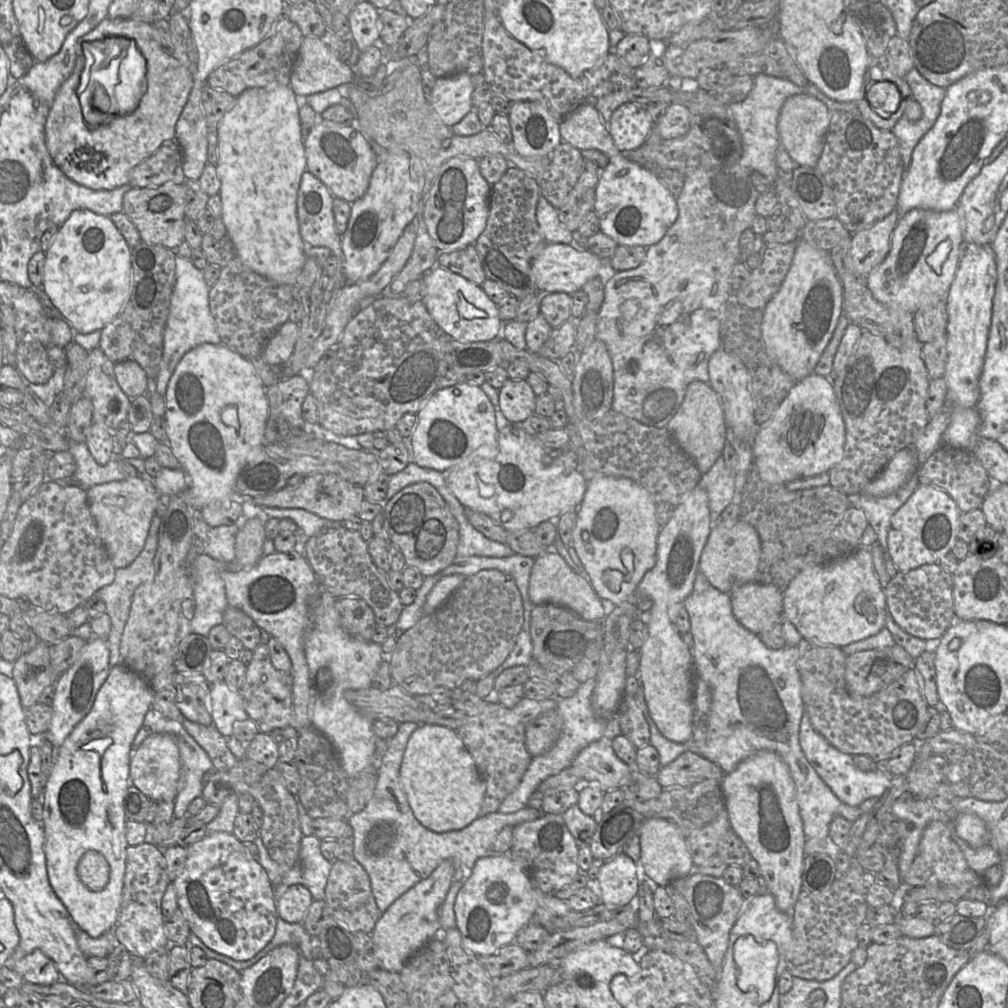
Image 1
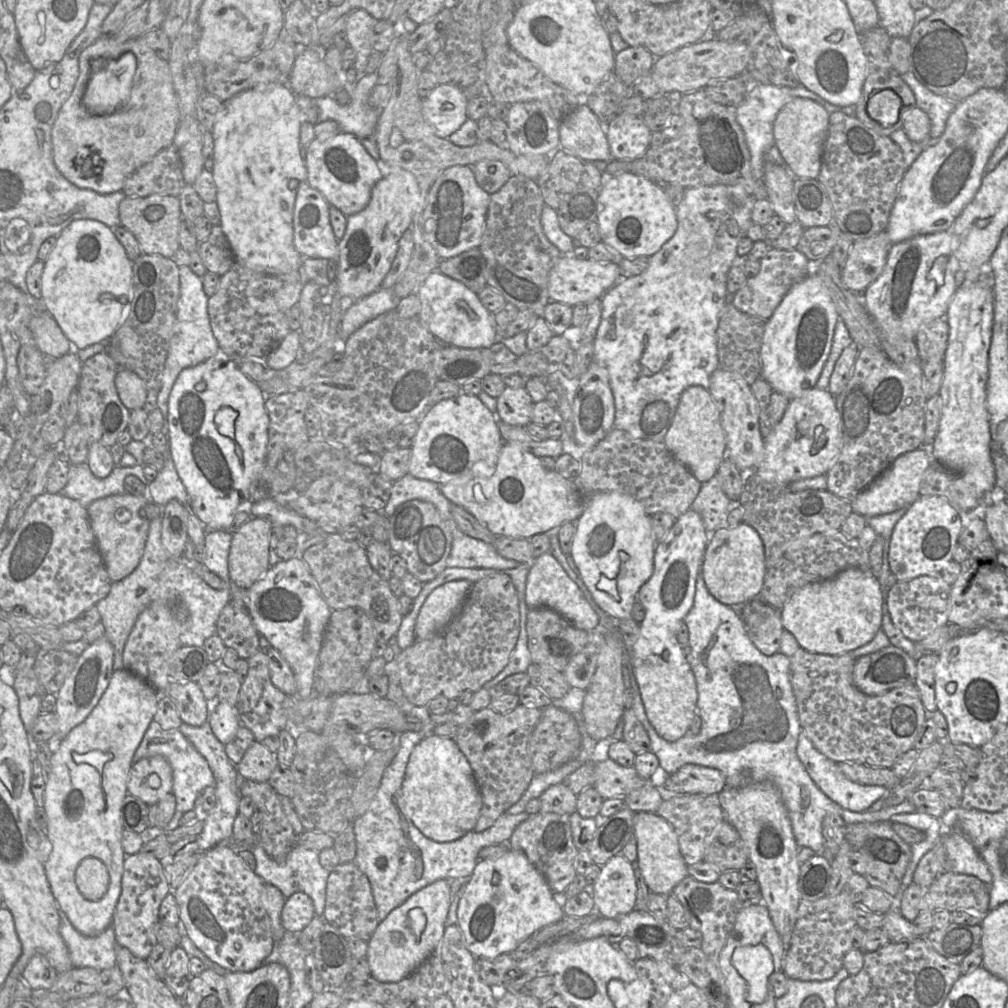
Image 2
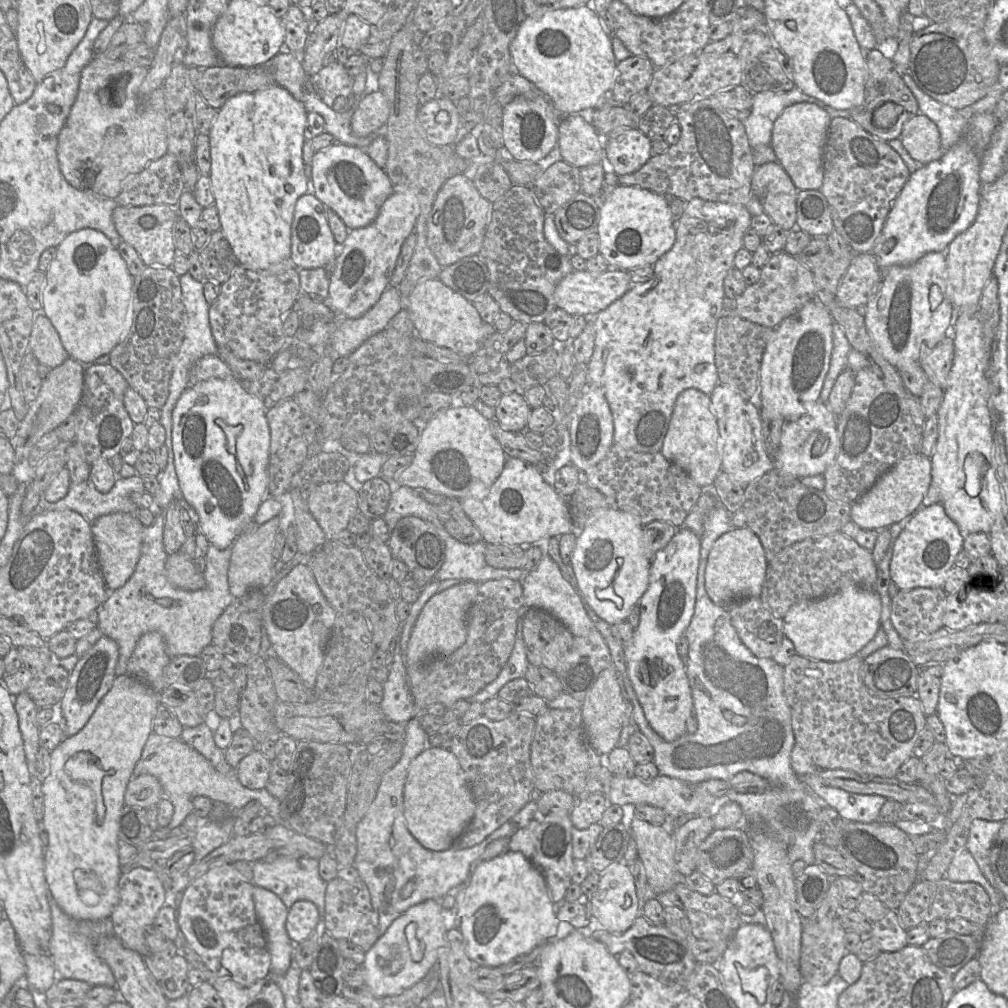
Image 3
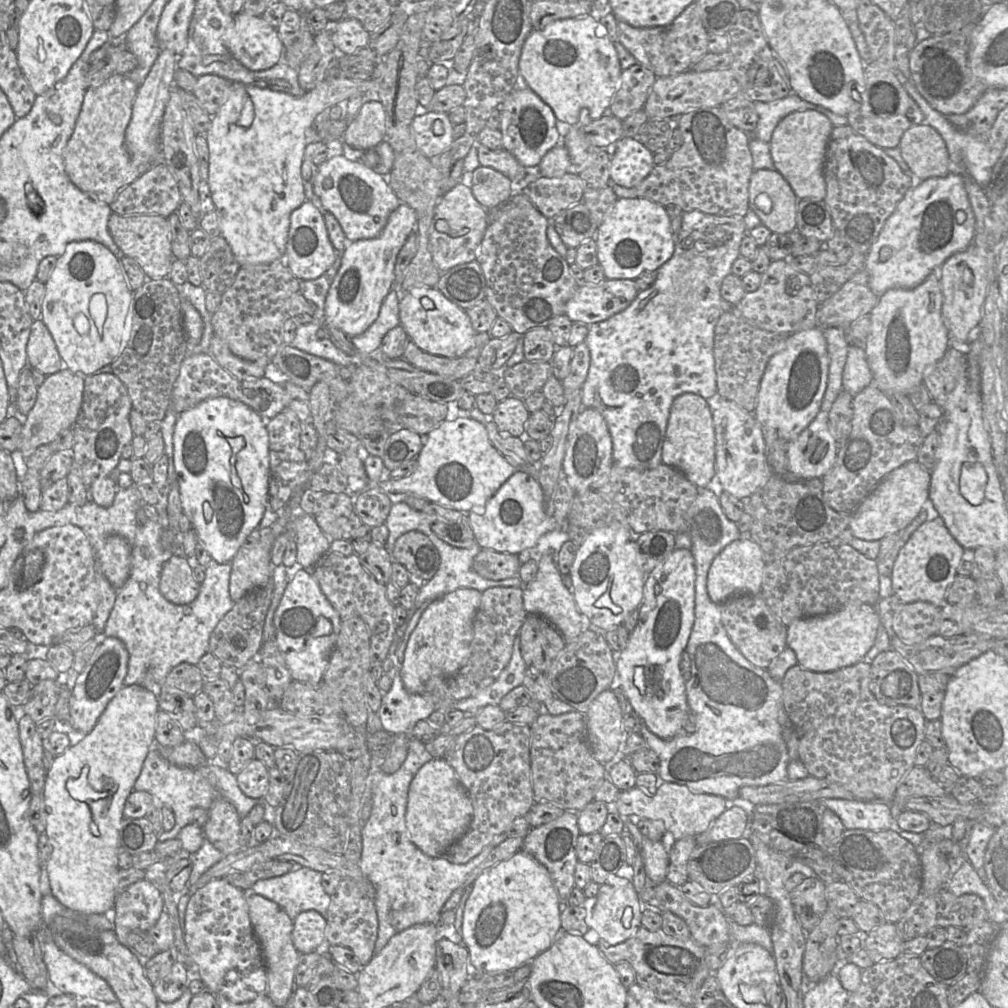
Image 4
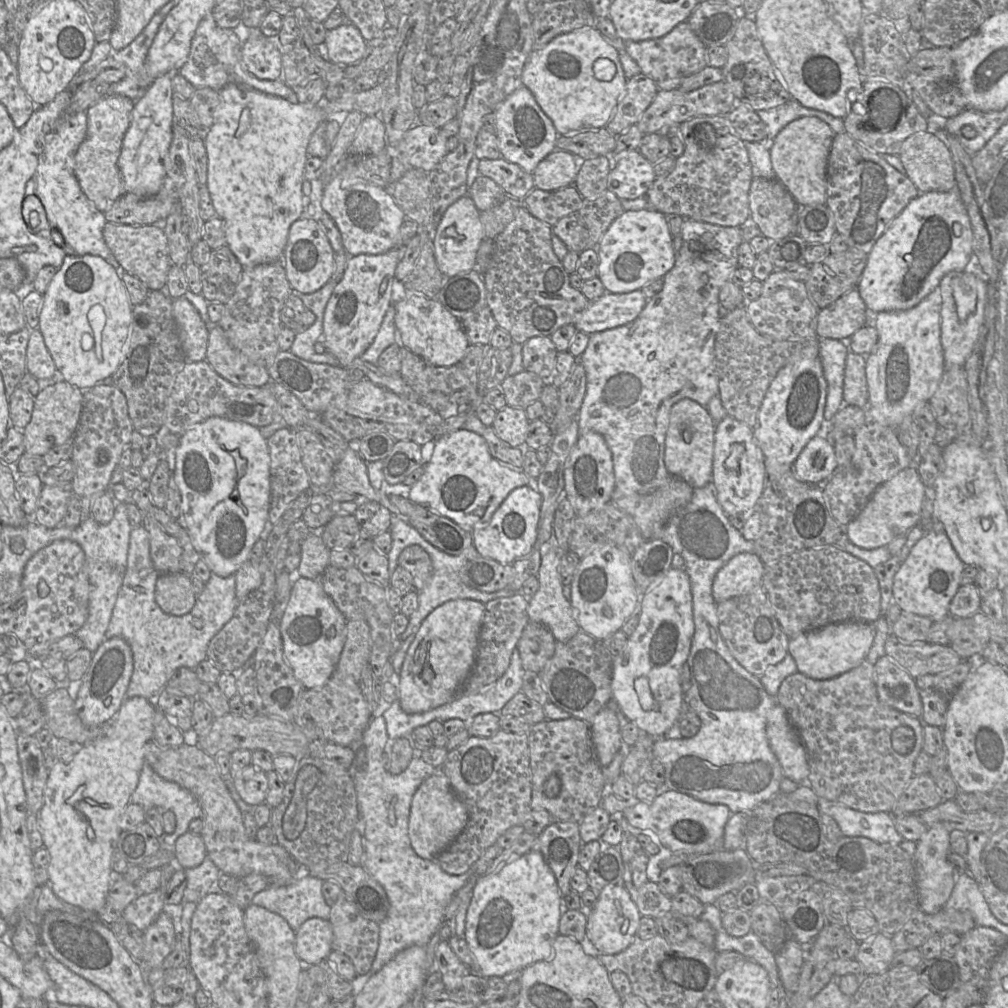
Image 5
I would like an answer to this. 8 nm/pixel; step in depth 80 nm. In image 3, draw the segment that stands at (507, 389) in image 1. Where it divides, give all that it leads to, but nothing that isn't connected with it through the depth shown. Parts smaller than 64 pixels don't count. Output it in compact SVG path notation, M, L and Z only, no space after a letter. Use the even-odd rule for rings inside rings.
M514 391L502 394L495 407L495 416L503 430L525 433L531 410L524 394Z

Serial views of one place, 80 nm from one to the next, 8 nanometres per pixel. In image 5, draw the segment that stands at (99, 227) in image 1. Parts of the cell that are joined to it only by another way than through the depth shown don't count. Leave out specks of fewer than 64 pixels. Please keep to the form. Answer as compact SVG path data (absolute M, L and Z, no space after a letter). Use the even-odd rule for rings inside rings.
M66 255L43 298L39 330L57 368L59 378L87 390L99 383L113 384L110 377L123 361L133 321L132 304L123 281L103 258Z

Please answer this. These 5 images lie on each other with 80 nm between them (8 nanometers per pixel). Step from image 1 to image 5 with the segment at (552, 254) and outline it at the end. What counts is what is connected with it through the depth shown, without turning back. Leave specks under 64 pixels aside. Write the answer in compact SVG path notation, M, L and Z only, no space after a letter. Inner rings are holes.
M641 290L626 293L606 291L577 314L574 326L587 334L616 328L635 320L644 309L647 299Z

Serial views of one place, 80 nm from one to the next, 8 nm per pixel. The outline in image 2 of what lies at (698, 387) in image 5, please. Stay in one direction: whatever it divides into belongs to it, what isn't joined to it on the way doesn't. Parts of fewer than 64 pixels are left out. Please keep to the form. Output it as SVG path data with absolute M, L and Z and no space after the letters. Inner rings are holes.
M740 185L697 186L685 189L683 200L676 208L677 229L675 234L659 251L649 257L649 265L643 273L629 278L621 278L603 295L601 320L594 340L594 360L606 367L609 373L610 387L614 397L614 427L627 432L632 438L655 442L664 441L682 392L692 385L700 385L709 390L710 376L719 367L717 329L723 308L726 305L727 274L738 261L737 246L739 241L747 235L747 231L753 223L751 214L754 203L755 200Z

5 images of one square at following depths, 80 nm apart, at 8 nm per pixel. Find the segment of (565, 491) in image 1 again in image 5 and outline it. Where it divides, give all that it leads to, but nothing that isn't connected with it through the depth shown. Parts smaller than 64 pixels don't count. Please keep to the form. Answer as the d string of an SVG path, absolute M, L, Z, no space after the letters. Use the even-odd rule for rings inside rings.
M529 485L515 488L494 512L488 524L472 531L474 547L479 555L503 565L511 565L529 554L537 538L541 502L541 494Z

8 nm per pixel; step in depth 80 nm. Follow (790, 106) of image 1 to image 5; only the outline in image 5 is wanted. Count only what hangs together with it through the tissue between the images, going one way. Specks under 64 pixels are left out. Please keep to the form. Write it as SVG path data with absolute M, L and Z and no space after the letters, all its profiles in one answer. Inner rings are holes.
M804 116L787 124L773 140L770 156L776 179L787 188L799 206L826 204L827 165L834 135L830 126L820 118Z

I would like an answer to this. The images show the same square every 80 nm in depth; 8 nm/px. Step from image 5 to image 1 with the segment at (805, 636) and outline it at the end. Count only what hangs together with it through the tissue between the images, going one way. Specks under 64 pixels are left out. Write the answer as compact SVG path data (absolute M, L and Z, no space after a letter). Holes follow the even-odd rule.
M867 547L849 555L806 567L783 591L783 618L789 620L802 638L822 646L843 647L865 639L885 627L887 603L873 568Z

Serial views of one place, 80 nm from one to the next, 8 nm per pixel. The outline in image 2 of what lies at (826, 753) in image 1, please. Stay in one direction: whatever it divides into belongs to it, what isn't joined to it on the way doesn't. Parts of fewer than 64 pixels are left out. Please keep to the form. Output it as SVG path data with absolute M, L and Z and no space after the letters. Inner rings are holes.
M802 729L798 735L796 752L809 776L819 789L844 809L854 812L867 811L874 802L887 794L888 790L882 786L861 785L849 780L841 772L838 763L820 753Z

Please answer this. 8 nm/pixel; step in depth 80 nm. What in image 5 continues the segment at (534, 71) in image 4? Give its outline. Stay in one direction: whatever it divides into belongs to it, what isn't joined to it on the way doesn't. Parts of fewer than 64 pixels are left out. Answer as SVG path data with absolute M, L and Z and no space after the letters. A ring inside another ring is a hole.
M584 26L555 37L542 49L533 49L523 68L522 81L551 119L558 135L563 135L582 128L606 127L625 91L627 79L615 47L596 27Z

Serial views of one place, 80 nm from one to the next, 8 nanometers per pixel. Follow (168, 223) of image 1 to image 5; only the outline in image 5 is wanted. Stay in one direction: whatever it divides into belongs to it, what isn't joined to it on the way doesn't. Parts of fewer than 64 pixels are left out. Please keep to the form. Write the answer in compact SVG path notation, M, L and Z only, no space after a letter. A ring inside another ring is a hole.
M106 222L103 238L117 262L126 272L141 280L149 290L166 288L168 272L174 264L169 256L167 237L162 224L120 225Z

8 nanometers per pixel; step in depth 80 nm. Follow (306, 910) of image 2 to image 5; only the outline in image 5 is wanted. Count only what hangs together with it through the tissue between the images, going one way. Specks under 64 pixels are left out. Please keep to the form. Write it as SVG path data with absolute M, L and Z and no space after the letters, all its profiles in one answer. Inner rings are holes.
M313 917L295 932L295 951L304 966L317 965L332 951L333 930L329 920Z

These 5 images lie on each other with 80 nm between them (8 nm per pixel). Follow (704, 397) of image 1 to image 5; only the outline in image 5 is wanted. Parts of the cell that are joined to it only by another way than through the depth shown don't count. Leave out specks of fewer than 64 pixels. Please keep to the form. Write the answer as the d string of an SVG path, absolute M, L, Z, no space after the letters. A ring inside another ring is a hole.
M683 398L671 410L666 432L664 462L669 474L701 488L712 482L715 423L707 408L696 401Z

